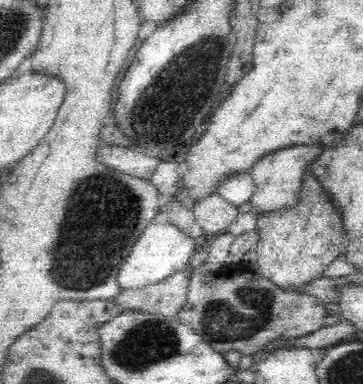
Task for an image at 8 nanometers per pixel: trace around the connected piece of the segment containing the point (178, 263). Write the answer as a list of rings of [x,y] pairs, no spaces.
[[[158,219],[152,220],[134,243],[128,259],[120,267],[118,273],[118,284],[123,290],[137,288],[148,284],[155,284],[174,272],[184,268],[196,251],[196,239],[182,233],[172,222],[160,223]]]

